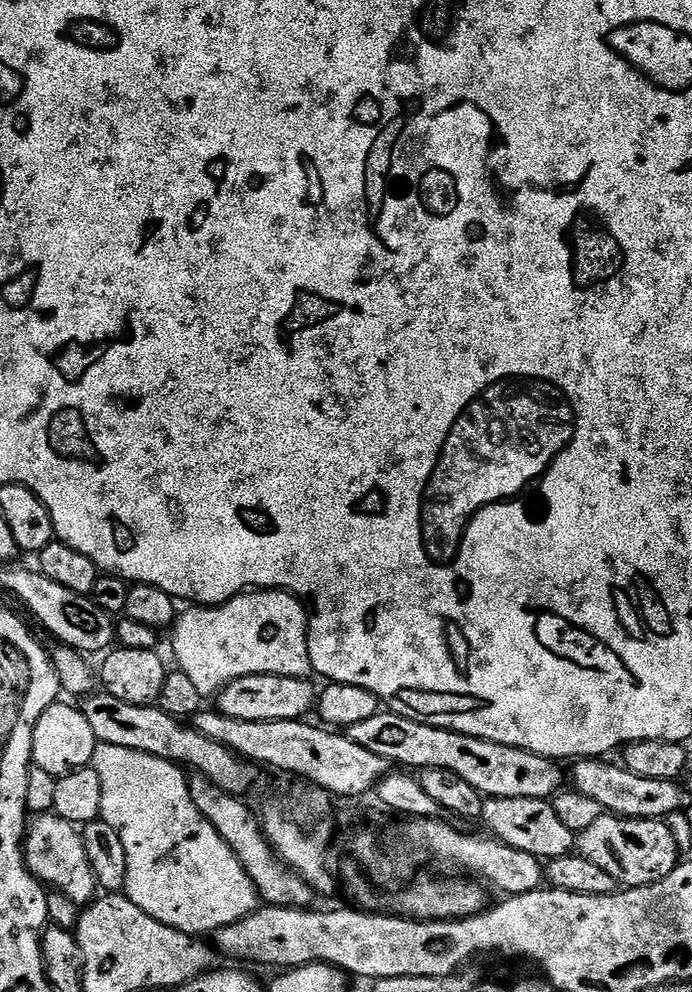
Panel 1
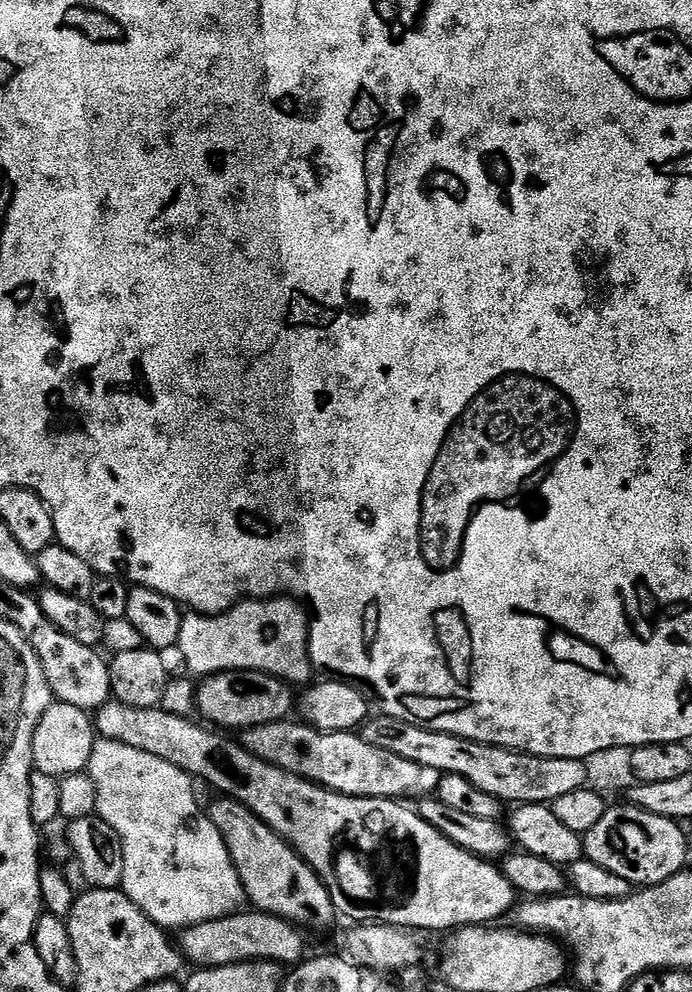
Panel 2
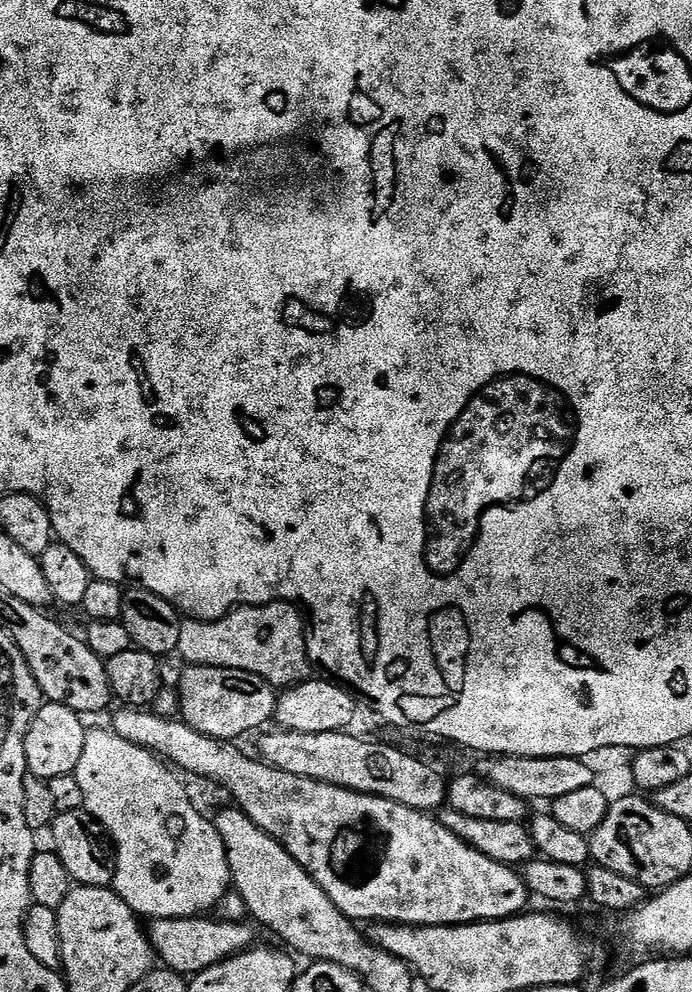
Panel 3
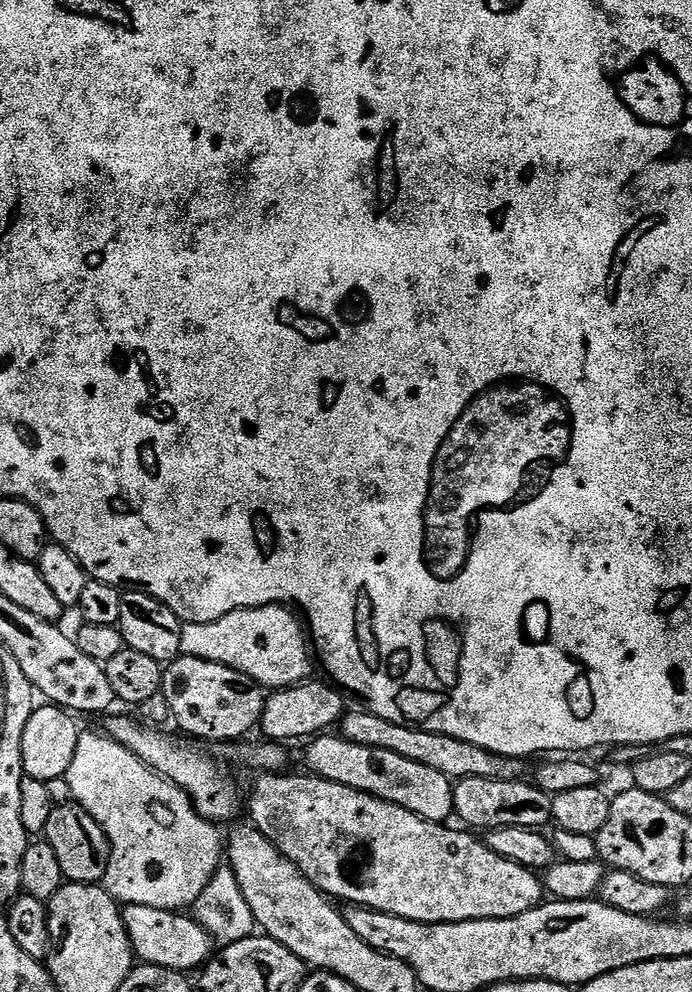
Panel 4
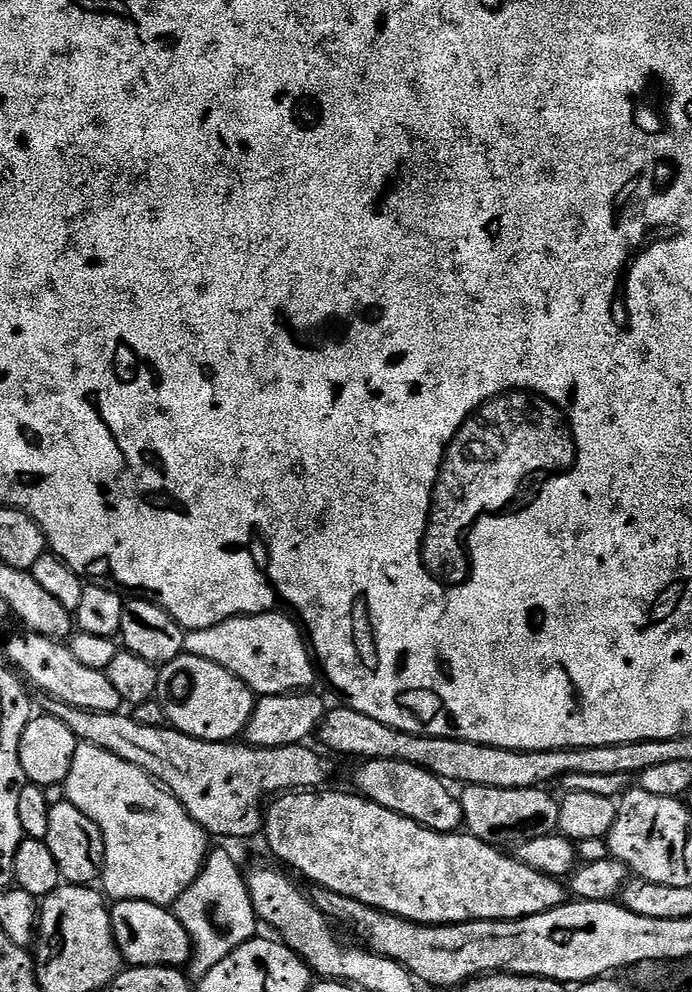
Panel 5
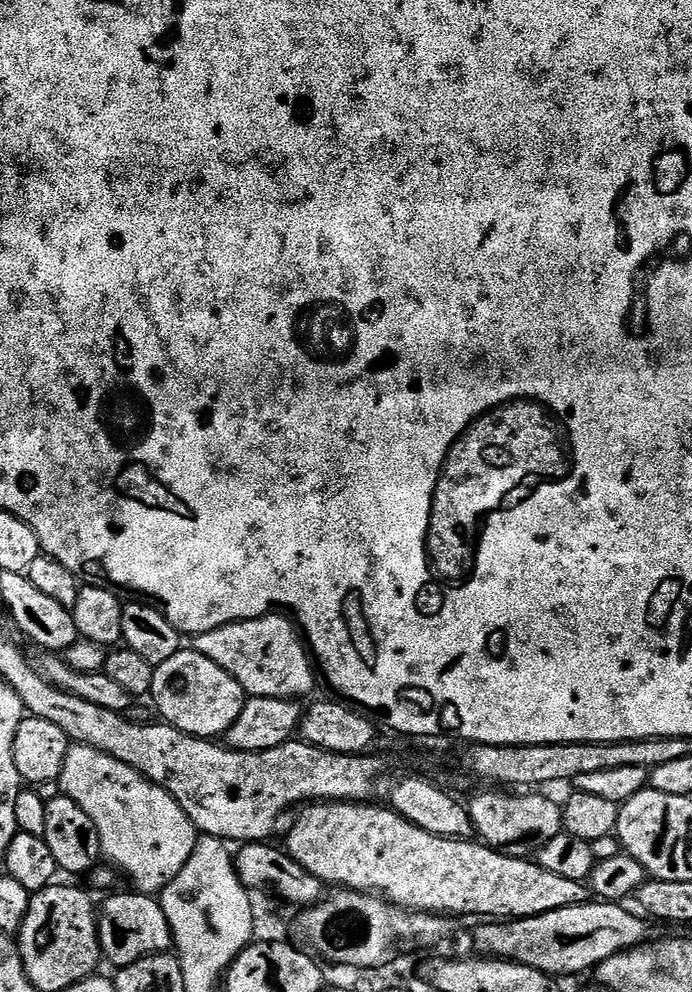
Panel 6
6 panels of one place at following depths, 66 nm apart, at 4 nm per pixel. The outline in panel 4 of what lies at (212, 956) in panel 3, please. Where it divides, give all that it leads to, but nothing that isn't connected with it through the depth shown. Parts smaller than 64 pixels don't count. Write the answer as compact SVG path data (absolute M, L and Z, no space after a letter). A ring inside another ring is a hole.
M127 905L123 909L126 934L132 943L137 961L162 966L166 970L191 973L208 963L214 952L214 941L208 932L188 914L179 911L167 912L154 906Z

